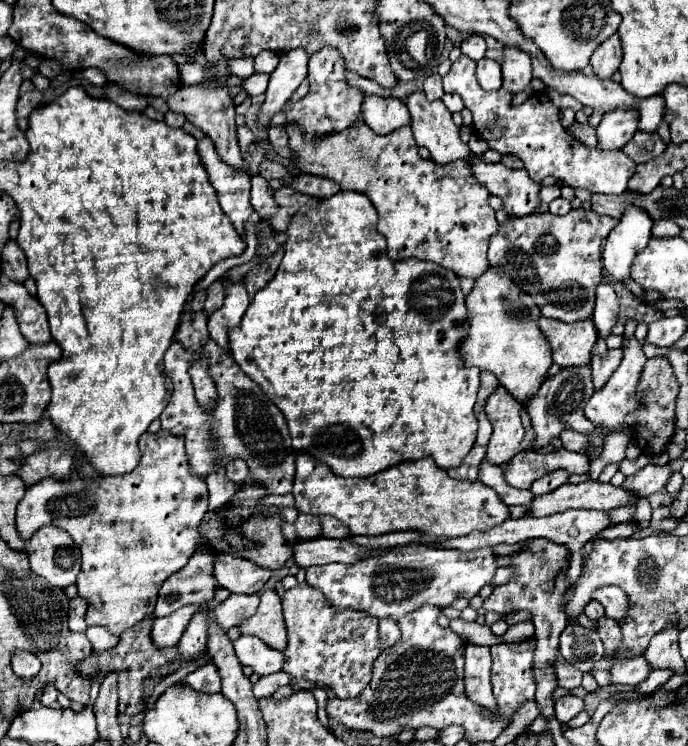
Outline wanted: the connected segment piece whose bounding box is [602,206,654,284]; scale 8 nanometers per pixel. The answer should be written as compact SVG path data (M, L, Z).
M630 206L622 214L616 228L608 234L604 252L602 252L604 272L610 280L626 284L624 280L630 278L630 268L632 268L636 254L652 238L652 234L650 234L652 224L654 222L642 208Z

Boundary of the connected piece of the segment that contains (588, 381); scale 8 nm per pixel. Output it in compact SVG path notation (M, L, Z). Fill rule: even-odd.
M580 366L580 368L564 368L556 376L550 376L538 394L526 404L526 410L532 420L532 430L534 430L534 440L532 440L532 450L548 446L554 438L560 436L560 432L572 428L582 434L592 434L596 432L596 424L592 424L584 416L584 404L588 402L588 396L592 396L592 378L590 378L590 366Z

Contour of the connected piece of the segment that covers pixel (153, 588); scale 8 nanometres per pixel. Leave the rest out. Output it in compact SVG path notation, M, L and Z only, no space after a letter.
M160 430L160 432L156 432L156 434L146 432L146 434L140 438L138 446L140 446L140 464L138 464L132 472L128 472L128 474L124 474L124 476L108 476L108 478L104 476L104 480L98 482L98 484L84 484L82 480L76 480L76 478L78 478L76 474L72 474L72 480L70 480L68 484L58 482L58 480L52 480L52 478L44 478L44 480L40 480L38 484L34 484L34 486L30 486L30 488L26 490L24 498L22 498L20 504L18 504L18 532L20 532L20 536L22 536L24 542L28 542L28 540L32 538L32 534L38 532L42 526L52 524L52 526L64 528L64 530L72 536L72 540L82 548L82 570L80 570L80 574L78 574L76 586L78 586L78 596L82 596L82 598L88 602L86 624L88 624L88 626L104 626L104 628L108 628L114 636L120 636L124 630L132 628L132 626L134 626L138 620L142 620L146 614L152 614L152 612L154 612L156 596L158 596L158 590L160 590L162 582L164 582L168 576L172 576L174 572L178 572L182 566L186 566L186 562L188 562L190 556L194 554L194 550L196 550L196 540L198 540L198 526L200 526L200 522L202 522L202 518L204 518L204 514L206 514L206 510L208 510L208 490L206 490L206 484L204 484L204 480L192 476L192 472L188 470L184 440L182 440L180 436L172 436L172 434L166 432L166 430Z

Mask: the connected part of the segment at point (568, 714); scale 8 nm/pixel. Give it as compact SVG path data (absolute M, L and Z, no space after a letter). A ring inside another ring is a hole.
M562 696L556 702L556 718L566 724L570 722L574 716L578 716L584 710L584 702L578 696Z

